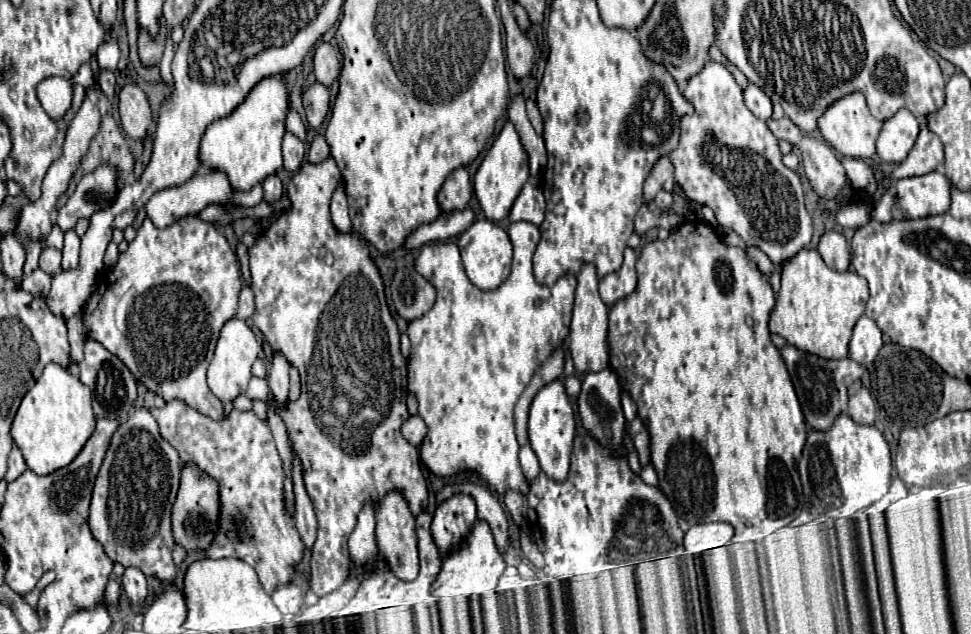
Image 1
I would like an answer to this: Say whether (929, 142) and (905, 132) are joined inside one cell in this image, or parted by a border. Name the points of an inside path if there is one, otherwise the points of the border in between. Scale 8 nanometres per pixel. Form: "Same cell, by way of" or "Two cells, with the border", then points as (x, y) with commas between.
Two cells, with the border (892, 167), (901, 164), (908, 157), (908, 154), (912, 151), (912, 148), (914, 147), (914, 144), (916, 143), (916, 140), (919, 136), (920, 122)

